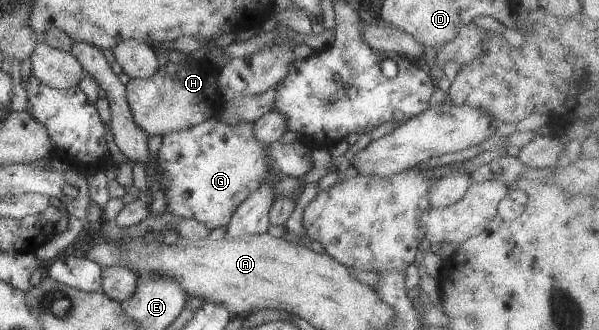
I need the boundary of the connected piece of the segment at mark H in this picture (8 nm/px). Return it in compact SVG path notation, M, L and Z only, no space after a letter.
M186 55L183 62L173 64L168 61L149 78L131 79L126 85L127 99L136 124L148 135L161 135L165 137L174 131L183 131L196 126L205 120L219 114L222 99L218 86L219 69L207 62L196 61L192 55Z

